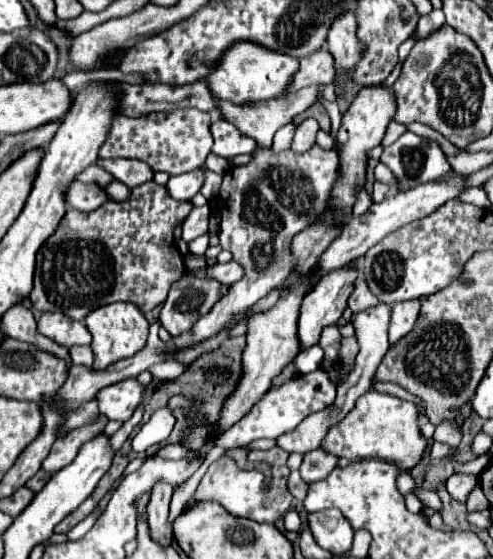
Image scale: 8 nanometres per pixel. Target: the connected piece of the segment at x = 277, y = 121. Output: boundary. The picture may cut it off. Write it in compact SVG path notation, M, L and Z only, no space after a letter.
M330 83L328 87L304 87L302 91L296 91L296 93L290 93L286 95L284 99L272 99L272 101L266 101L266 103L254 103L254 105L234 105L230 101L220 101L220 111L222 115L234 123L242 133L250 135L252 139L256 139L258 147L270 147L272 145L272 137L274 133L284 127L286 123L290 123L294 119L294 115L306 111L308 107L312 107L314 103L318 103L322 99L326 101L336 101L336 91L334 91L334 85Z

